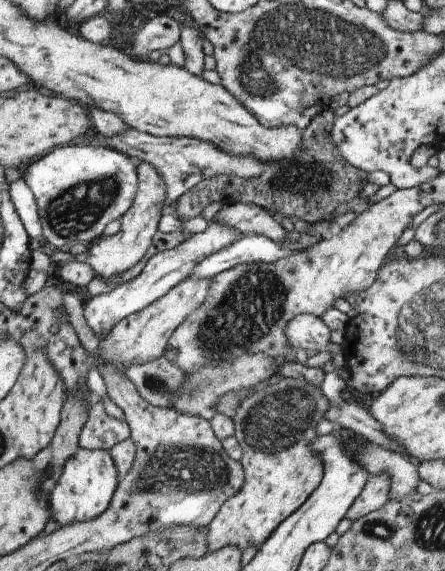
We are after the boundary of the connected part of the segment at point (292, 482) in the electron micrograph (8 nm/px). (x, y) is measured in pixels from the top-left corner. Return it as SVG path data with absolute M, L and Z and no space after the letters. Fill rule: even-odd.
M283 378L278 384L259 388L246 397L233 417L236 423L236 436L244 449L243 464L246 478L241 490L227 500L217 517L208 526L208 548L211 552L229 546L237 546L242 550L255 546L260 548L274 534L286 518L289 518L302 506L302 503L317 489L322 479L325 465L322 456L310 446L310 441L318 436L315 425L324 419L328 408L328 400L315 384L302 379Z

